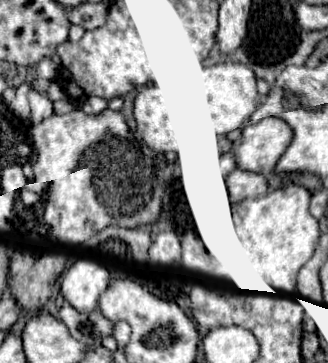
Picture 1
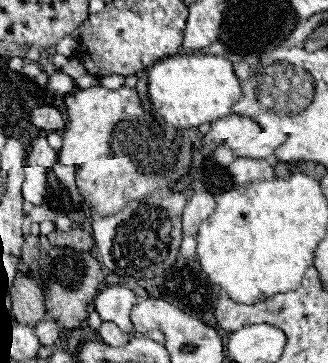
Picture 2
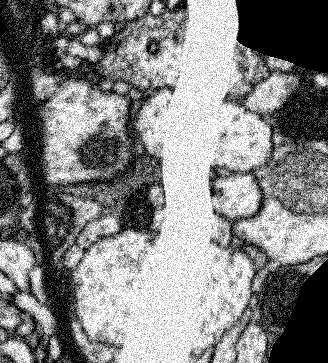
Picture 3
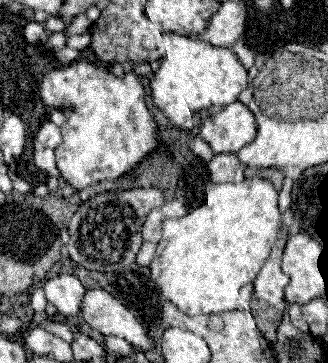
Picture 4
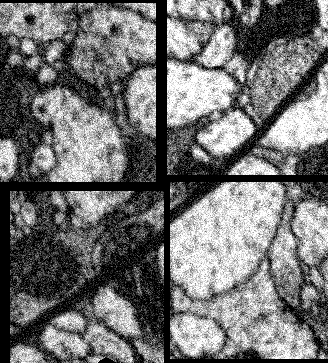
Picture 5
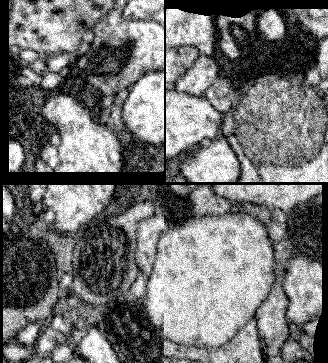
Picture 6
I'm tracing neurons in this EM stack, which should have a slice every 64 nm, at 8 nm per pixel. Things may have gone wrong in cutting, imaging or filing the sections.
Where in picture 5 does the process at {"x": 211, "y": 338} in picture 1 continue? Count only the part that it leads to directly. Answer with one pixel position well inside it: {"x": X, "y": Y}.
{"x": 192, "y": 336}

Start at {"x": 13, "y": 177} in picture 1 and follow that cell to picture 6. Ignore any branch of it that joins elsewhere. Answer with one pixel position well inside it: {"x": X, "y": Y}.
{"x": 50, "y": 154}

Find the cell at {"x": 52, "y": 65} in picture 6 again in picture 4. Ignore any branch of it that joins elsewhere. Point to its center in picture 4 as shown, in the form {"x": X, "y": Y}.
{"x": 81, "y": 25}

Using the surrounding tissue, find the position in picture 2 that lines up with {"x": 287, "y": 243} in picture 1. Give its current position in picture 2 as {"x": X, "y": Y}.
{"x": 302, "y": 220}

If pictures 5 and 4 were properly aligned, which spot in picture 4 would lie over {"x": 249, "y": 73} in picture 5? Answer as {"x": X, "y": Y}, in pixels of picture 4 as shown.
{"x": 251, "y": 68}

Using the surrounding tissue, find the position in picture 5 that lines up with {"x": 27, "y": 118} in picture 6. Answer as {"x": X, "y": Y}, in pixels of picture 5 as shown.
{"x": 19, "y": 115}

